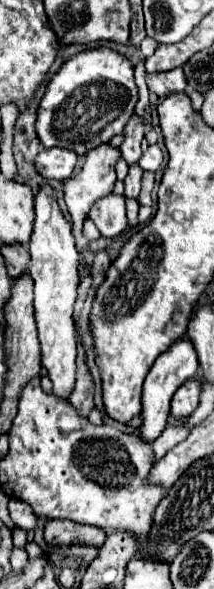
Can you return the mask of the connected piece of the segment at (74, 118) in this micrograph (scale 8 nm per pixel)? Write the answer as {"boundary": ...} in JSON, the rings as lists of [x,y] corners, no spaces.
{"boundary":[[[96,47],[68,59],[50,79],[38,107],[36,133],[42,145],[50,147],[40,151],[34,161],[38,173],[46,179],[70,179],[78,163],[78,153],[84,155],[92,147],[98,147],[100,143],[106,143],[114,135],[122,133],[134,115],[136,103],[138,87],[134,83],[134,65],[122,53],[108,47]]]}

